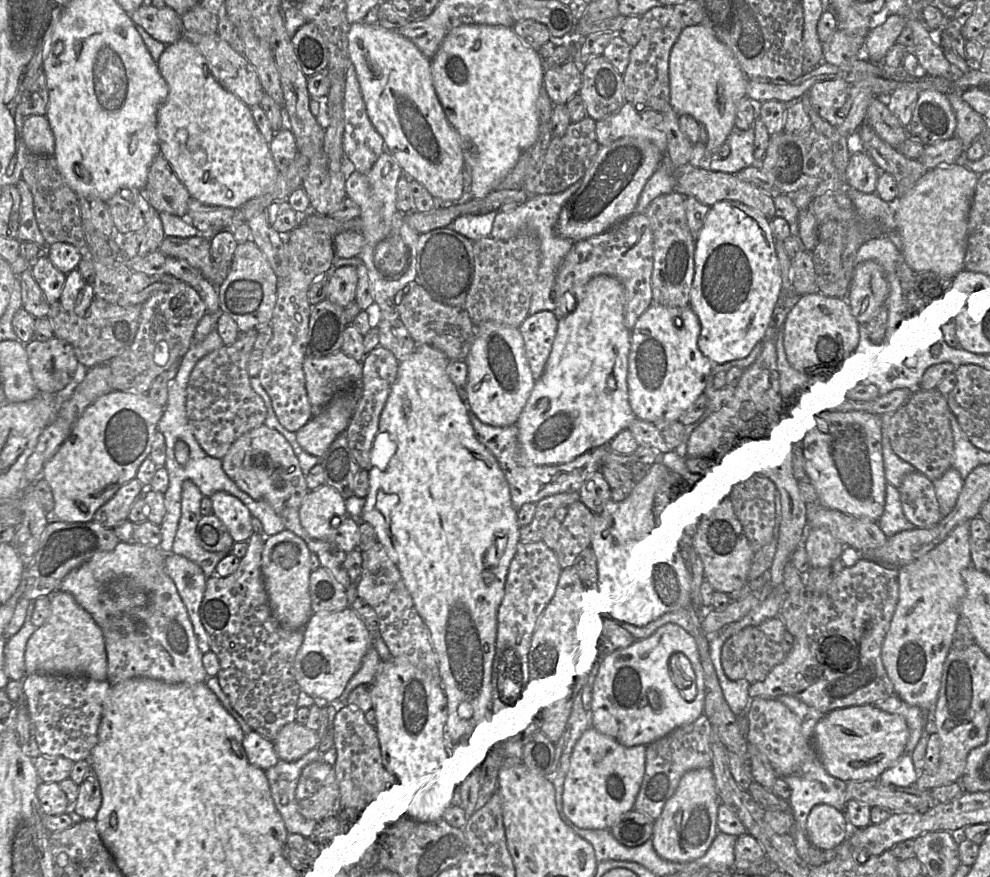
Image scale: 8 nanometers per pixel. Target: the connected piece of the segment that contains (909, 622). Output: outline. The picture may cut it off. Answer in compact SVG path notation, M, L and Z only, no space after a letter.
M969 522L957 525L937 546L913 562L898 569L899 597L882 645L881 658L886 672L894 685L895 694L910 705L929 712L929 732L926 731L912 753L915 768L924 771L926 750L930 733L936 733L934 714L938 700L943 666L949 651L960 614L962 600L966 593L961 572L971 566Z

